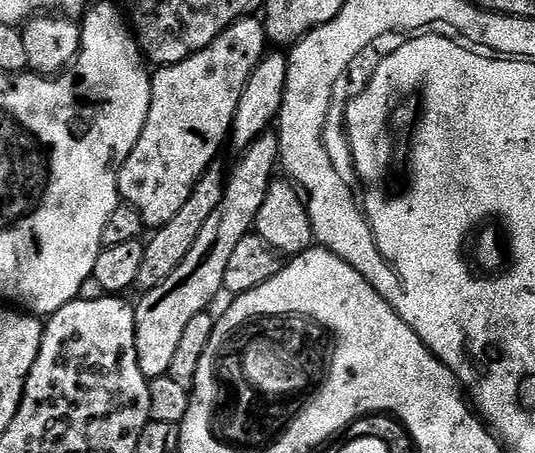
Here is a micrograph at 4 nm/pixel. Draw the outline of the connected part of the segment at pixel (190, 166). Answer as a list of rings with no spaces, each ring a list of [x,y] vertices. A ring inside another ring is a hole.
[[[244,18],[226,28],[205,50],[182,60],[180,64],[160,67],[152,75],[151,105],[145,130],[141,130],[137,146],[133,146],[129,158],[119,172],[120,197],[139,211],[144,229],[154,230],[171,221],[177,215],[177,210],[181,210],[181,206],[189,202],[193,186],[197,186],[208,168],[216,163],[215,155],[228,139],[237,102],[241,102],[241,90],[245,90],[249,74],[263,59],[268,44],[264,21],[259,18]]]

